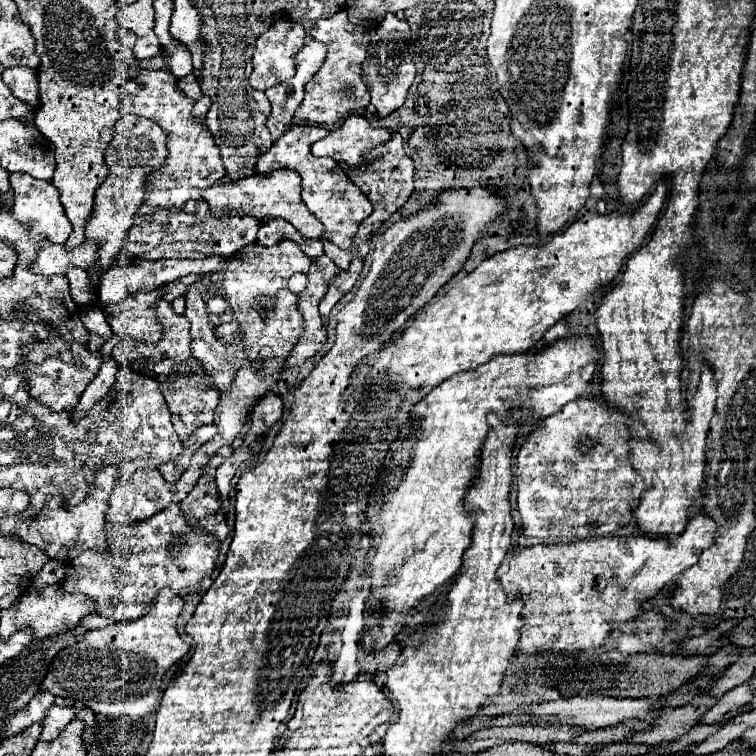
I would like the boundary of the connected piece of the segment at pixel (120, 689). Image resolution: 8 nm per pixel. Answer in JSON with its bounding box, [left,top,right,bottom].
[42,587,190,719]

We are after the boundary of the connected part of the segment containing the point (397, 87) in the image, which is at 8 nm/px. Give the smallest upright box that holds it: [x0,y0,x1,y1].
[362,13,416,117]

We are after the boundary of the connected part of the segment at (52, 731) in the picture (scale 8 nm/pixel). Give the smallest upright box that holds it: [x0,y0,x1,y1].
[40,705,74,741]

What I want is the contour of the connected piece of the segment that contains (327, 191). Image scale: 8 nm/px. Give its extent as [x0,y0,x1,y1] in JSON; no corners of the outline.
[256,123,372,249]

